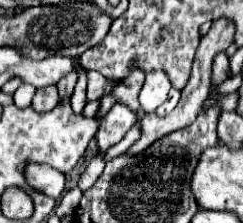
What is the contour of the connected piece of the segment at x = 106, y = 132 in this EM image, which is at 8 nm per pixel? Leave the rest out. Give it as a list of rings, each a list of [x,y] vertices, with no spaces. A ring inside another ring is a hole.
[[[116,103],[104,117],[100,117],[100,127],[96,131],[98,155],[108,151],[112,145],[122,141],[128,129],[136,123],[136,113],[132,113],[124,103]]]

